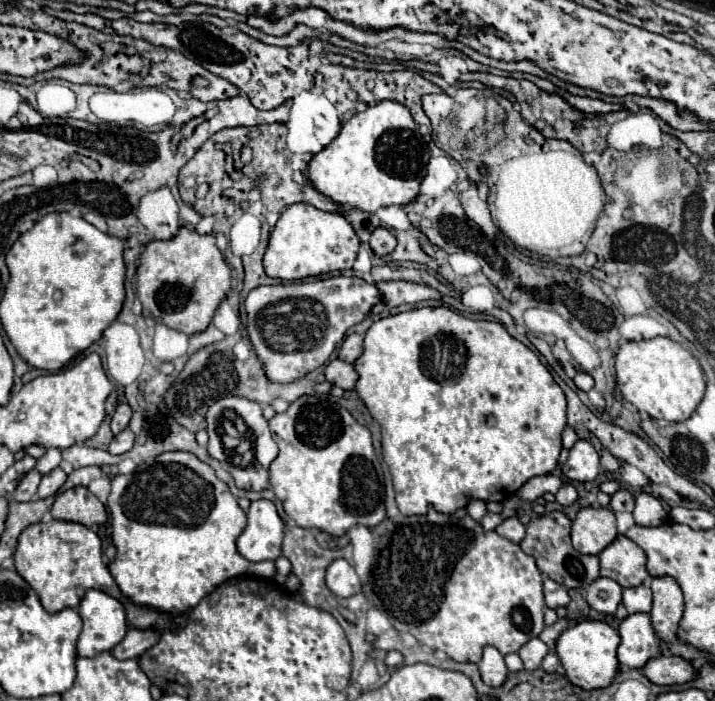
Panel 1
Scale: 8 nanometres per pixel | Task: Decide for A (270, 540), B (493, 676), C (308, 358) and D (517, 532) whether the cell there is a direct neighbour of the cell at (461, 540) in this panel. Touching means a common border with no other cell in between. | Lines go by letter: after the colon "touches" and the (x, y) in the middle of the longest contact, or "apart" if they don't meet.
A: apart
B: touches (492, 646)
C: apart
D: touches (505, 537)

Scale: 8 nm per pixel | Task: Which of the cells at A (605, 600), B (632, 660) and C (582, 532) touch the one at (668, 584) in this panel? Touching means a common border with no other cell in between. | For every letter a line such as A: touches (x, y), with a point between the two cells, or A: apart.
A: apart
B: touches (654, 627)
C: apart

